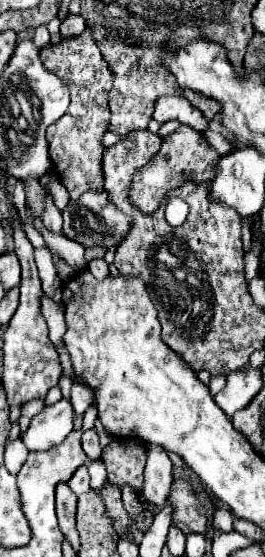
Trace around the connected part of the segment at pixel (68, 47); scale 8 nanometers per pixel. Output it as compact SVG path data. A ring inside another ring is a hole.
M89 28L69 40L61 40L57 46L49 44L41 50L43 66L59 76L69 92L71 92L71 106L65 116L61 116L53 126L47 128L47 142L49 154L53 160L53 168L57 168L61 184L67 188L71 200L77 200L87 190L101 190L103 188L103 134L109 130L109 106L107 96L113 86L113 74L109 72L107 62L99 54L99 48L89 32Z

